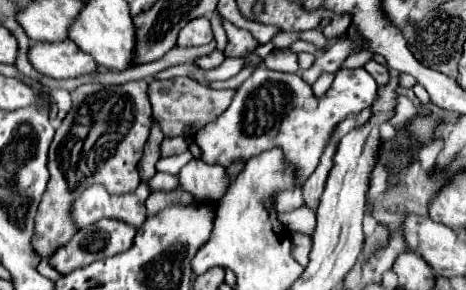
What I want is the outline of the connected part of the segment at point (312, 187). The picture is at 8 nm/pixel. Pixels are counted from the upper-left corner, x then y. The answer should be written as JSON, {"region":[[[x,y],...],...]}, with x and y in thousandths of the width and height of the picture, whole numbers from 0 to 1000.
{"region":[[[712,466],[712,500],[704,500],[704,514],[695,514],[695,534],[687,548],[687,569],[678,576],[678,597],[670,597],[670,610],[652,631],[652,707],[665,714],[665,721],[678,721],[682,714],[682,693],[687,693],[687,672],[695,659],[695,624],[712,583],[712,541],[717,541],[717,521],[721,521],[721,466]]]}

